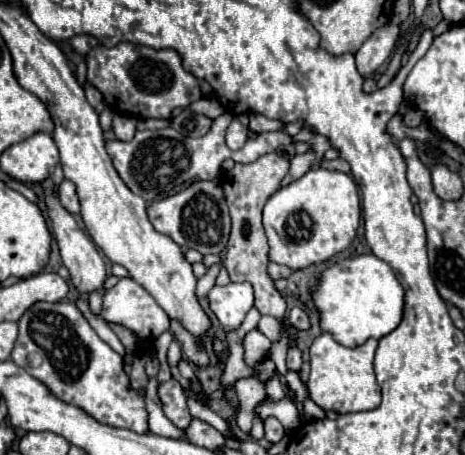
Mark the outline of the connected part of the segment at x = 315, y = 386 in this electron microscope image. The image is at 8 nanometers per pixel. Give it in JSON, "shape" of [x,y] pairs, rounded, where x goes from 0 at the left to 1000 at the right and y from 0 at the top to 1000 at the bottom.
{"shape":[[[692,732],[667,763],[667,829],[662,859],[667,877],[697,903],[757,908],[757,903],[800,903],[817,890],[817,851],[800,811],[804,776],[813,767],[809,745],[791,745],[783,758],[748,767],[731,758],[710,732]]]}

